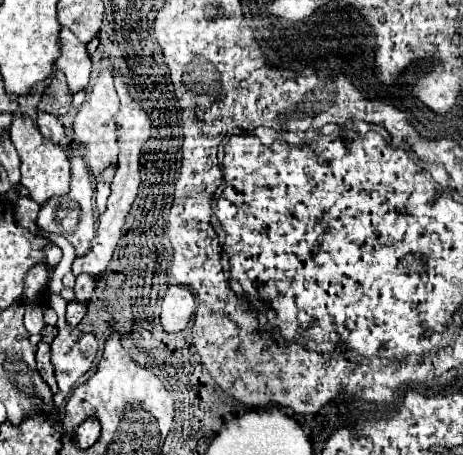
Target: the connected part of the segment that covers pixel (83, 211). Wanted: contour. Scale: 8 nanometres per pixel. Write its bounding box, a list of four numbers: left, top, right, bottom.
[38,149,96,255]

